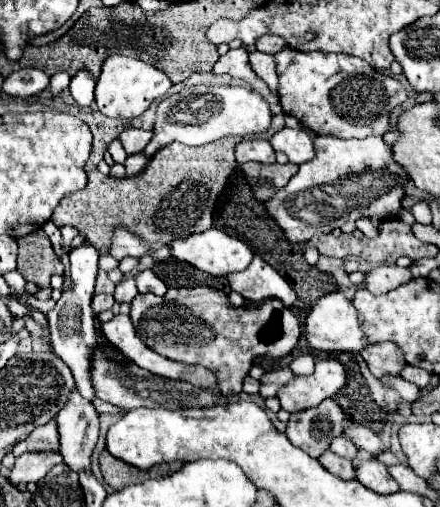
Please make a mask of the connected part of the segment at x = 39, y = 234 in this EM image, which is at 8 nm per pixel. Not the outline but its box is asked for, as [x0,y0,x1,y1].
[17,229,63,289]

